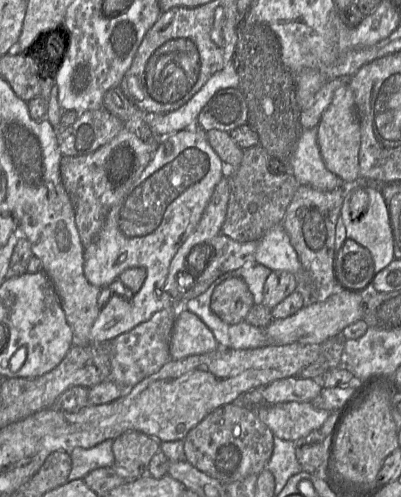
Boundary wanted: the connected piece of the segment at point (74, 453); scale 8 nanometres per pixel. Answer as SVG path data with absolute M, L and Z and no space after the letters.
M113 439L105 440L90 448L76 447L70 452L72 466L68 481L83 479L90 471L114 467Z

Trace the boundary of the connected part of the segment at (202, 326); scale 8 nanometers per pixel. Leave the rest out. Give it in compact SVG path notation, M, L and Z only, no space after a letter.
M179 309L170 340L172 359L209 353L219 347L212 331L197 315L186 309Z

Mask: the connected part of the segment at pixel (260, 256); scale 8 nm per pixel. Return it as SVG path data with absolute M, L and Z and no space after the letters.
M282 224L271 228L258 240L255 262L272 271L295 274L300 270L300 260Z

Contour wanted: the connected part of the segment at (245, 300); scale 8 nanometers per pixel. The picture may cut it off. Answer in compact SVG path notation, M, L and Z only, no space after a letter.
M237 276L228 277L220 282L210 301L211 310L228 324L245 321L254 305L253 294L245 281Z

